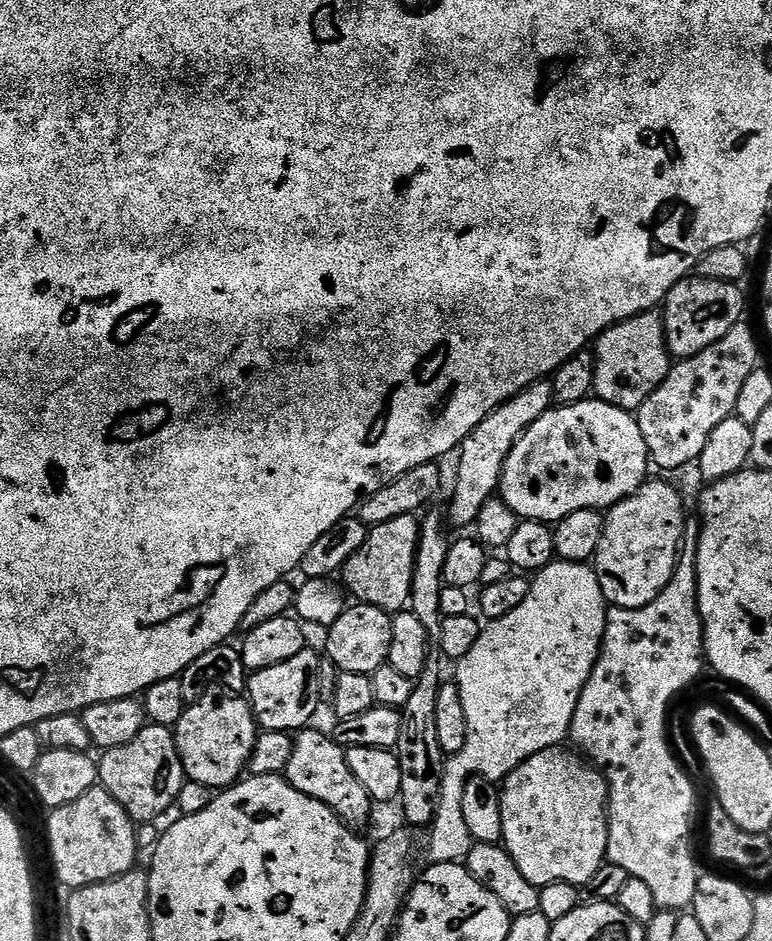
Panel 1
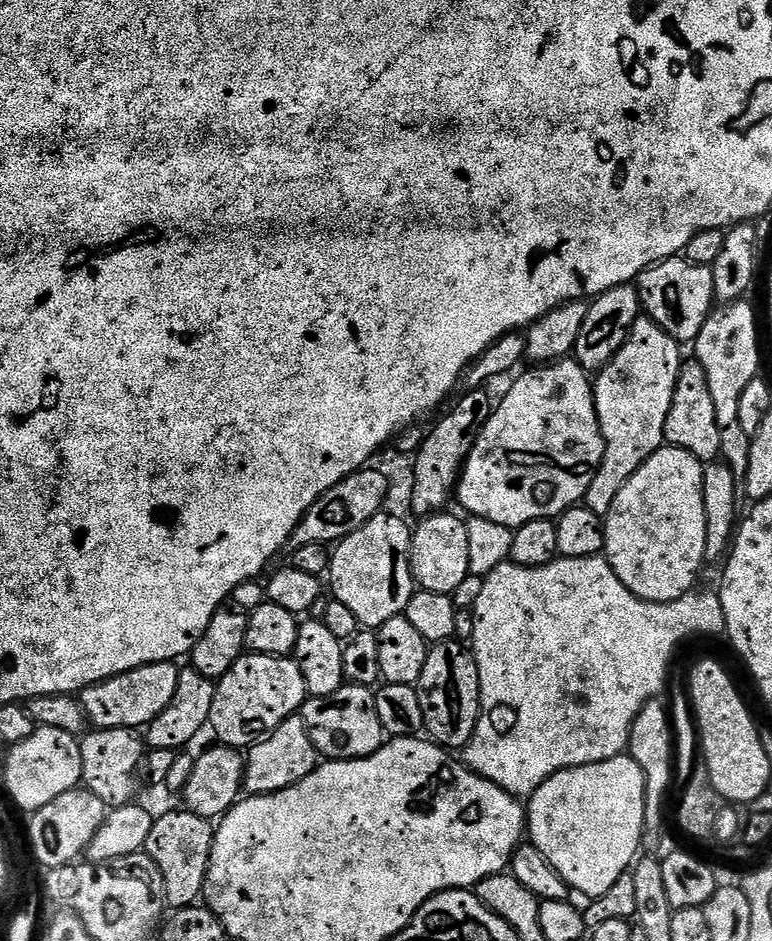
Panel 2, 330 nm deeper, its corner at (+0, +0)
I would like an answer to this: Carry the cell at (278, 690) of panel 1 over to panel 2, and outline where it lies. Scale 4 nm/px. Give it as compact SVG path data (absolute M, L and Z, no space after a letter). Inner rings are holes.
M245 654L240 661L224 676L216 681L216 693L214 694L214 706L210 706L210 732L217 736L221 745L247 750L253 744L264 739L268 733L275 730L286 718L297 715L304 701L309 699L306 690L306 682L302 678L302 670L296 665L295 659L286 656L258 656Z

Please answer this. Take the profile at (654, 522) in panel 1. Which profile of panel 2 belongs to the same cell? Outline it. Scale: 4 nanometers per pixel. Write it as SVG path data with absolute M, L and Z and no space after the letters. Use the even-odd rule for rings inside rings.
M661 446L622 486L614 506L604 520L603 555L620 581L635 596L651 604L665 604L689 595L697 587L700 567L706 564L706 506L702 502L704 464L694 454L681 448Z

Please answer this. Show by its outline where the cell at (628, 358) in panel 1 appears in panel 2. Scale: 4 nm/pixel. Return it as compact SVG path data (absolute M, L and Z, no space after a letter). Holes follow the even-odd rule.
M683 258L661 260L638 277L640 299L645 313L678 342L695 342L706 318L714 311L714 278L707 264L692 264Z

